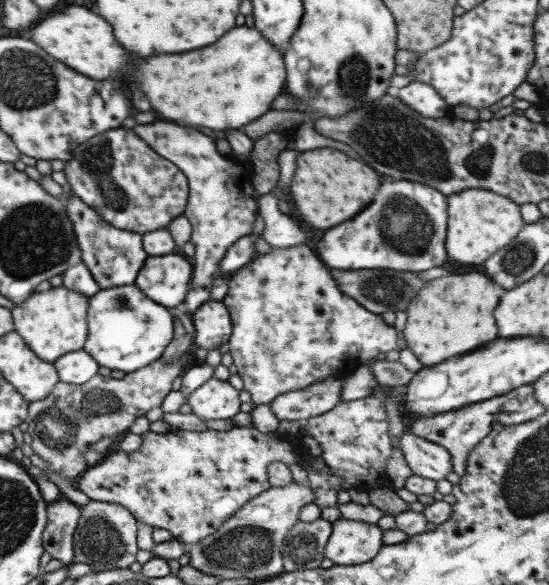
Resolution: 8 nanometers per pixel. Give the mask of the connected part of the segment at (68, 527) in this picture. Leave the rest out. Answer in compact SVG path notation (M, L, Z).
M69 501L51 502L46 505L46 524L41 536L43 551L51 559L70 565L74 556L72 533L75 531L80 511Z

